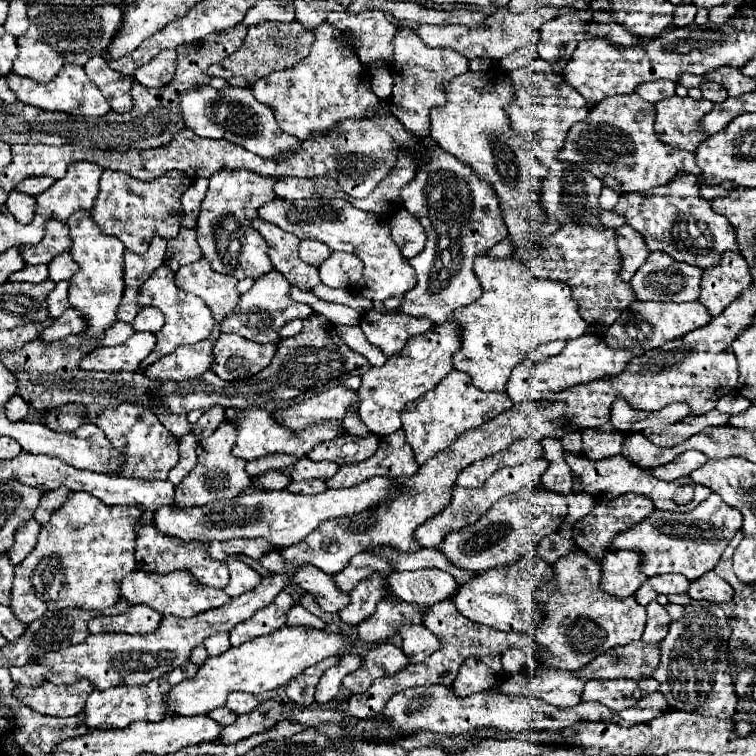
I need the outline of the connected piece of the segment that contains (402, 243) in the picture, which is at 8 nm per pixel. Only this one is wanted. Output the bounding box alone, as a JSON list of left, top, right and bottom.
[390,208,426,260]

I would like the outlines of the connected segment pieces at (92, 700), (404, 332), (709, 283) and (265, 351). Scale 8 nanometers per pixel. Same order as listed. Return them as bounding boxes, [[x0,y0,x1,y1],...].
[[86,662,198,730],[360,310,432,356],[698,250,752,316],[212,334,278,380]]

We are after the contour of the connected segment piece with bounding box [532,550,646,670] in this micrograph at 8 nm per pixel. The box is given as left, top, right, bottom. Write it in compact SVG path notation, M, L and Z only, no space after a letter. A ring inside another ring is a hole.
M576 550L568 556L558 558L554 568L554 582L544 582L538 586L536 598L544 604L544 620L532 634L544 646L538 654L540 666L554 666L562 670L578 670L592 662L594 642L598 638L608 638L610 648L630 644L642 638L646 626L646 610L634 598L614 598L600 590L598 582L602 578L600 562L592 560L588 554ZM566 610L574 610L566 618Z

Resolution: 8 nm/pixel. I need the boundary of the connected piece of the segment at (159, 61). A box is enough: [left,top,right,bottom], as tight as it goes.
[134,50,176,88]

